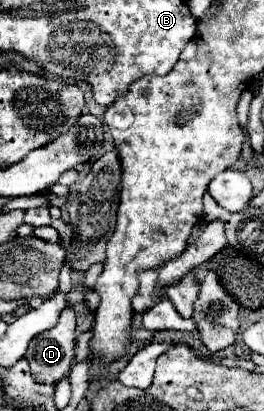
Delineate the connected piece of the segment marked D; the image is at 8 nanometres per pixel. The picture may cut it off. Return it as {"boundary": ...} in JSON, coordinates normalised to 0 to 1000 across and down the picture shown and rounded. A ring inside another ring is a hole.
{"boundary":[[[254,745],[216,788],[110,832],[95,861],[125,925],[148,934],[216,934],[277,891],[284,871],[284,759]]]}

